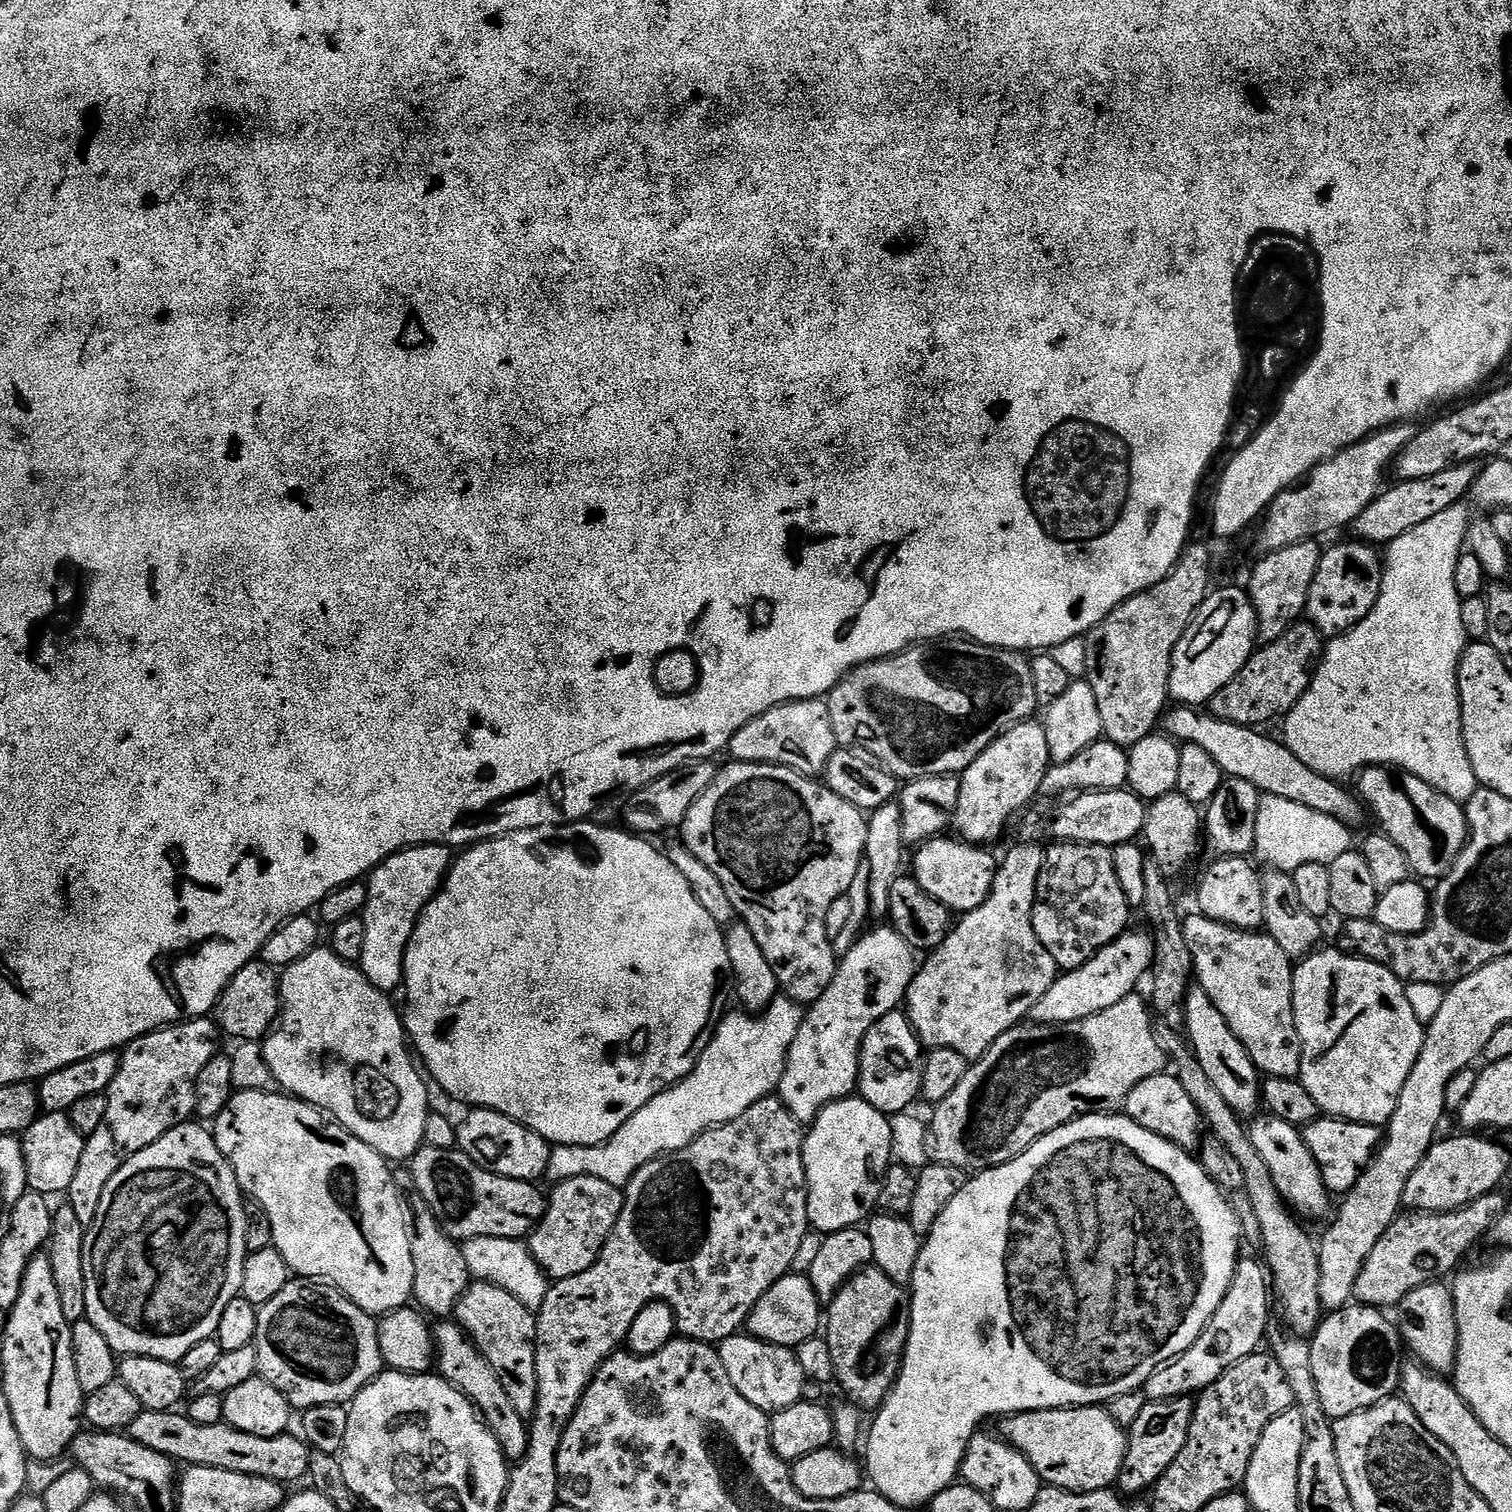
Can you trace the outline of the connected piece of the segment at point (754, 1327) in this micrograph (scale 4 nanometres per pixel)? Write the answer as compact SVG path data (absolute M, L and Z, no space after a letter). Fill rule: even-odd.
M804 1274L783 1276L762 1298L758 1298L758 1306L748 1315L747 1335L757 1340L776 1344L779 1347L795 1349L802 1340L817 1335L822 1328L822 1301L816 1296L812 1281Z

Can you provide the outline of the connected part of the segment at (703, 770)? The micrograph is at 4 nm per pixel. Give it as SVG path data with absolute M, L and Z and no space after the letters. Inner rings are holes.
M694 760L685 764L683 769L670 770L662 778L650 782L645 788L631 793L627 797L628 805L622 808L622 820L633 833L645 838L655 837L655 832L668 832L679 829L684 823L686 814L690 814L690 806L698 802L698 798L714 782L718 768L712 760Z

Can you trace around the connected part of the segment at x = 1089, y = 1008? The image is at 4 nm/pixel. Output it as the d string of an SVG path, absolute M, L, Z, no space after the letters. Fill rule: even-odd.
M1126 931L1116 943L1098 950L1098 954L1094 954L1094 958L1081 968L1057 975L1050 990L1046 990L1032 1008L1031 1019L1037 1024L1069 1024L1090 1018L1114 1006L1114 1002L1122 1002L1122 998L1133 995L1137 991L1136 983L1149 975L1154 958L1153 937L1147 931Z

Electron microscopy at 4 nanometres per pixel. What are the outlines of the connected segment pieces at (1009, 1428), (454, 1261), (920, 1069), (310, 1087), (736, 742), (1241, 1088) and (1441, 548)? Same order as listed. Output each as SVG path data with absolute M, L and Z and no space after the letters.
M1107 1407L1014 1412L1003 1417L999 1424L999 1435L1027 1458L1045 1485L1060 1488L1063 1492L1097 1492L1103 1488L1111 1489L1120 1479L1128 1449L1128 1433L1110 1418Z
M418 1191L409 1192L410 1194L407 1193L406 1196L406 1203L412 1219L412 1245L410 1246L410 1254L414 1254L412 1294L415 1303L429 1317L448 1318L455 1313L458 1302L464 1296L470 1283L464 1250L457 1241L448 1237L446 1230L438 1222L434 1210L426 1206L426 1198L422 1198L422 1194Z
M903 1011L886 1014L870 1030L860 1049L859 1095L885 1114L907 1113L924 1091L926 1049Z
M317 946L313 952L306 954L306 958L302 958L298 962L294 962L289 968L283 969L280 976L280 1003L282 1007L278 1023L262 1041L262 1055L266 1066L272 1072L273 1081L277 1085L281 1084L279 1087L285 1093L305 1100L307 1104L312 1104L315 1108L319 1108L321 1112L327 1114L336 1123L341 1124L347 1132L354 1134L362 1142L366 1142L366 1146L370 1146L377 1154L383 1156L385 1160L389 1162L395 1162L395 1160L408 1162L411 1161L412 1157L416 1155L416 1151L424 1144L424 1131L426 1130L426 1118L430 1111L430 1105L428 1103L428 1095L426 1094L426 1086L424 1085L424 1076L418 1067L417 1061L414 1059L413 1053L410 1051L410 1044L406 1039L404 1030L404 1021L397 1005L396 1008L392 1005L392 999L393 997L389 993L377 990L364 977L363 972L360 971L353 961L338 958L338 954L334 954L331 947Z
M823 699L790 700L787 704L774 706L774 710L766 710L766 714L754 718L754 722L746 722L746 726L734 734L730 745L733 761L741 764L777 764L813 778L823 777L830 758L837 751L834 722L830 720L830 710Z
M1198 986L1188 992L1184 1000L1186 1040L1192 1049L1192 1055L1206 1070L1206 1078L1214 1082L1214 1090L1226 1098L1228 1105L1241 1117L1252 1118L1262 1108L1262 1073L1250 1058L1246 1046L1238 1040L1234 1030L1218 1014L1218 1006Z
M1463 503L1450 506L1450 510L1442 510L1442 514L1430 518L1430 522L1422 522L1422 526L1414 526L1414 530L1410 530L1410 534L1402 534L1402 538L1398 538L1393 544L1387 545L1382 556L1384 562L1382 590L1378 594L1378 602L1374 606L1374 610L1370 610L1370 614L1363 622L1356 624L1344 635L1333 636L1327 641L1324 658L1312 674L1312 685L1306 690L1306 694L1302 694L1300 701L1282 720L1282 725L1284 724L1283 743L1287 744L1291 752L1298 754L1298 758L1302 758L1302 762L1306 762L1306 766L1310 766L1310 770L1318 770L1318 774L1322 774L1331 780L1343 781L1344 776L1353 775L1352 777L1355 777L1366 768L1387 766L1414 774L1414 778L1422 778L1422 782L1434 786L1439 792L1450 797L1451 800L1466 802L1475 794L1478 785L1464 745L1460 691L1458 690L1460 659L1464 657L1464 649L1468 647L1470 641L1462 626L1461 598L1454 586L1454 570L1458 566L1458 558L1461 552L1465 551L1470 523L1470 515L1468 516L1464 507Z

